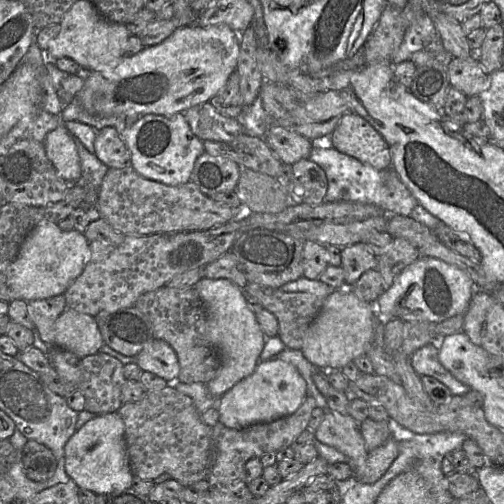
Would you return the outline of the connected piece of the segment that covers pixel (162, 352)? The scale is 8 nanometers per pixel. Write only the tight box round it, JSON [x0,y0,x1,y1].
[136,339,180,384]

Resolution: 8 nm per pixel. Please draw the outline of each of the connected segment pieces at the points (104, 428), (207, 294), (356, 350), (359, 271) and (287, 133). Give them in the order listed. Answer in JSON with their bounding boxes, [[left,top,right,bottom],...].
[[65,412,134,494],[195,278,266,398],[301,290,376,369],[341,242,378,285],[265,125,313,165]]

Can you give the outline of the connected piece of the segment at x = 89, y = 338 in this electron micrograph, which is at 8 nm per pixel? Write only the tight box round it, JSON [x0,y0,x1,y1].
[54,308,104,359]

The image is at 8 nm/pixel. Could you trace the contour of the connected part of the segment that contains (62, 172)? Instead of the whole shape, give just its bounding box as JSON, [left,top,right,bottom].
[44,126,82,184]

